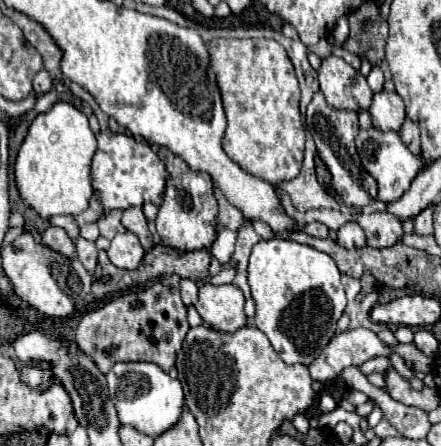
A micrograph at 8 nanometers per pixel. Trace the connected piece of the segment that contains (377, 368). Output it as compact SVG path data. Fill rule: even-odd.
M377 357L375 359L369 360L365 362L361 367L361 373L363 375L371 375L371 373L387 373L387 371L391 371L393 369L393 365L391 365L391 361L389 361L386 357Z

